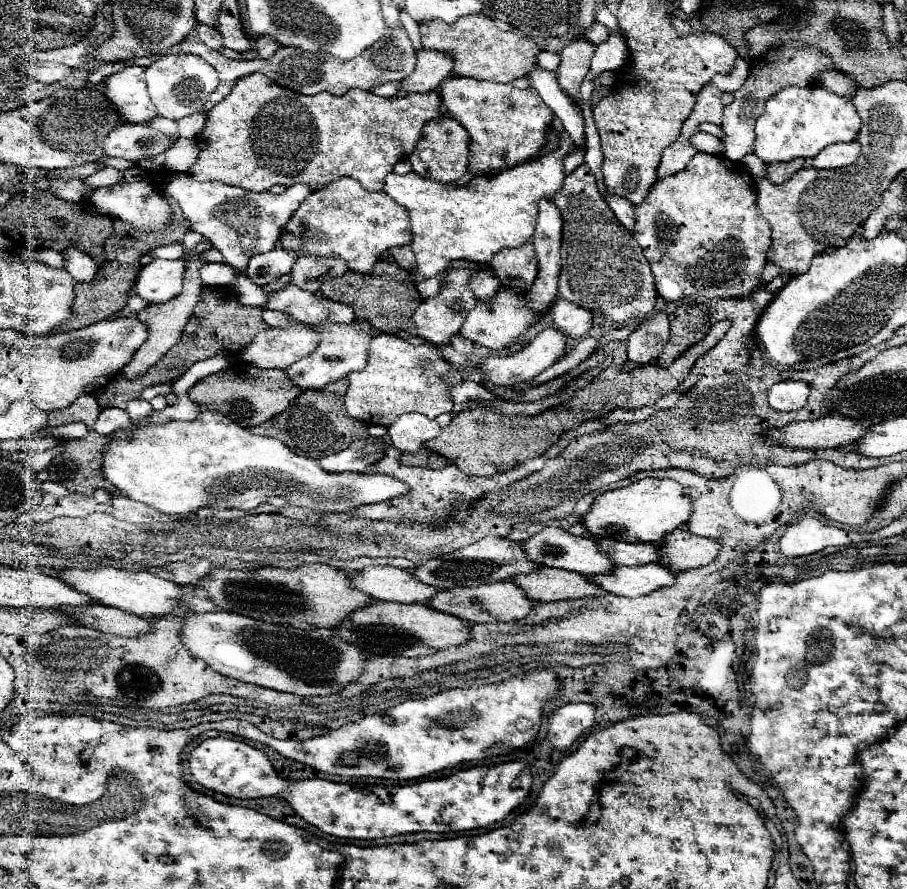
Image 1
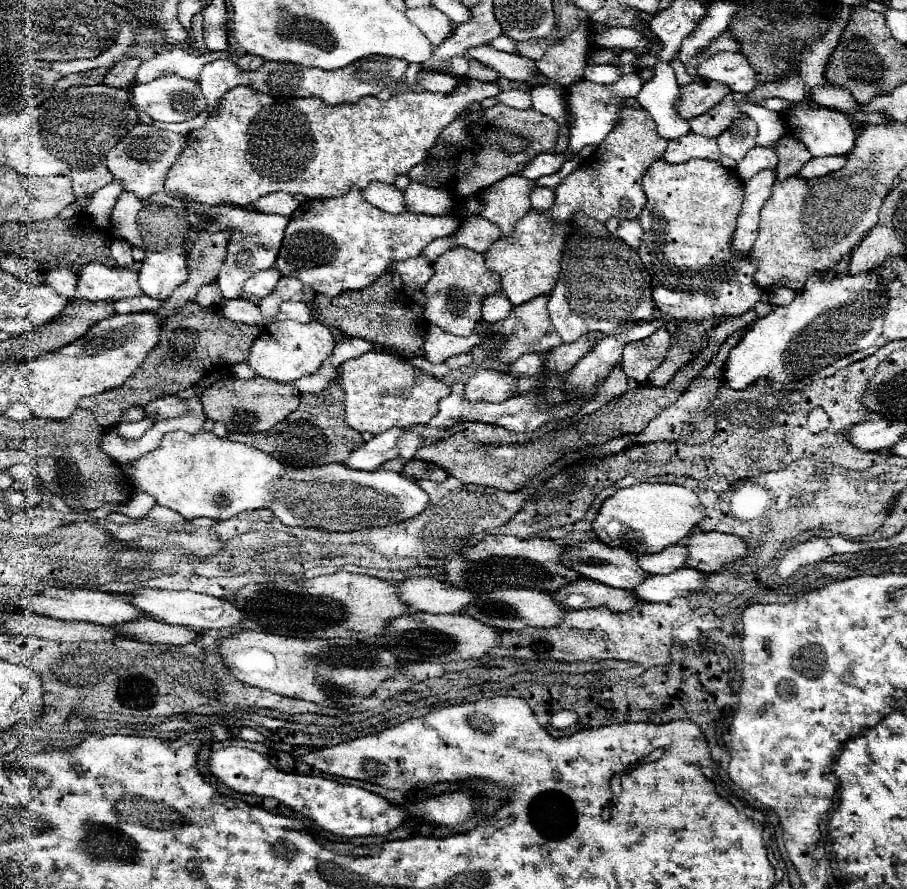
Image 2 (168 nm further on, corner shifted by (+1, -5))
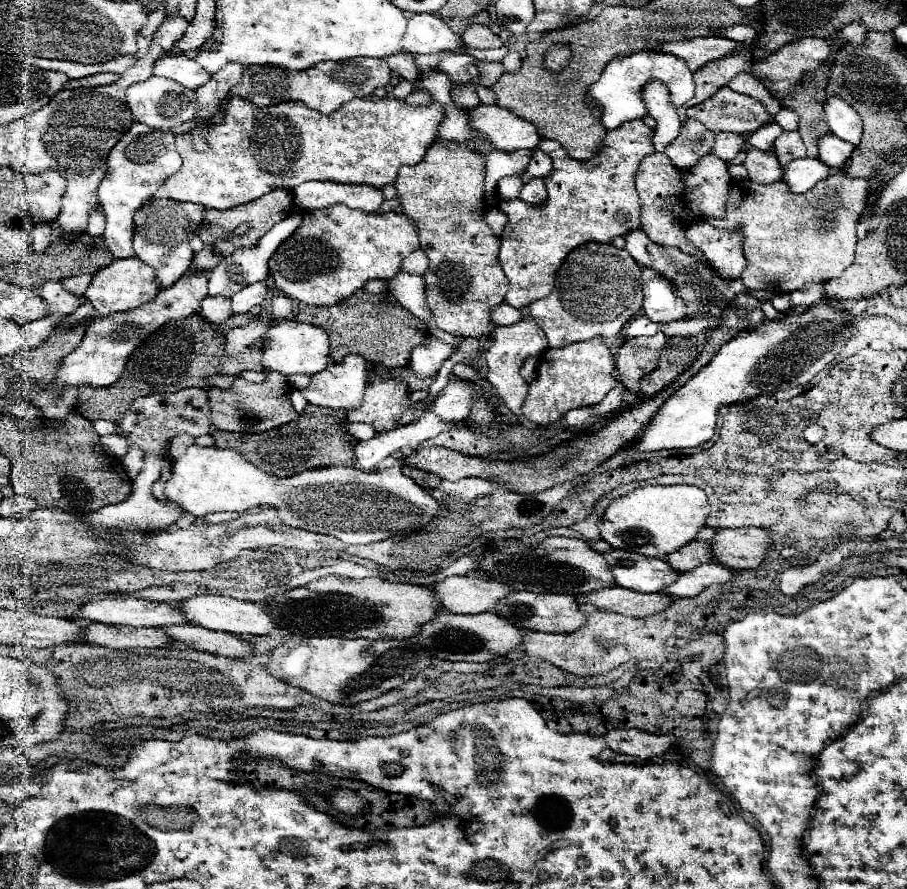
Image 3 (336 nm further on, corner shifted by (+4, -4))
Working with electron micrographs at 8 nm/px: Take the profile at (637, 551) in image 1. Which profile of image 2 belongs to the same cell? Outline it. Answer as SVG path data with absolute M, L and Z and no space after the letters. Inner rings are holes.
M680 544L664 548L664 552L658 552L656 556L652 554L638 556L640 568L644 568L644 572L648 574L670 574L678 568L684 568L684 562L686 562L686 548Z

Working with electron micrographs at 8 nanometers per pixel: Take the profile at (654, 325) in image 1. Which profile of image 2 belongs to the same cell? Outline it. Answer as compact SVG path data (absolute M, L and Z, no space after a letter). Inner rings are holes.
M658 328L652 336L640 342L626 344L620 366L630 378L644 384L648 374L660 366L660 360L664 360L668 348L670 348L670 334L666 328Z

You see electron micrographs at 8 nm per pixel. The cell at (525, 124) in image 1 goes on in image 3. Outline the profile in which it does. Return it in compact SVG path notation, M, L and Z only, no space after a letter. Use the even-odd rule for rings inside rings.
M395 53L395 55L387 55L385 61L387 61L389 69L393 71L393 86L400 83L401 80L409 81L409 83L415 83L417 81L419 69L415 67L411 55Z

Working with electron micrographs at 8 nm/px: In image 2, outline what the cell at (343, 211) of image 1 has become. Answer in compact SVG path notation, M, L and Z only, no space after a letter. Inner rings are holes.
M352 186L340 198L306 200L296 208L286 228L282 248L276 258L276 268L282 272L282 276L296 276L304 284L310 284L320 294L336 296L342 290L362 290L370 286L380 274L384 274L390 268L392 262L420 256L420 252L432 240L454 234L458 226L460 222L454 216L428 216L428 214L414 214L414 212L404 212L394 216L388 212L382 212L364 200L360 188Z

